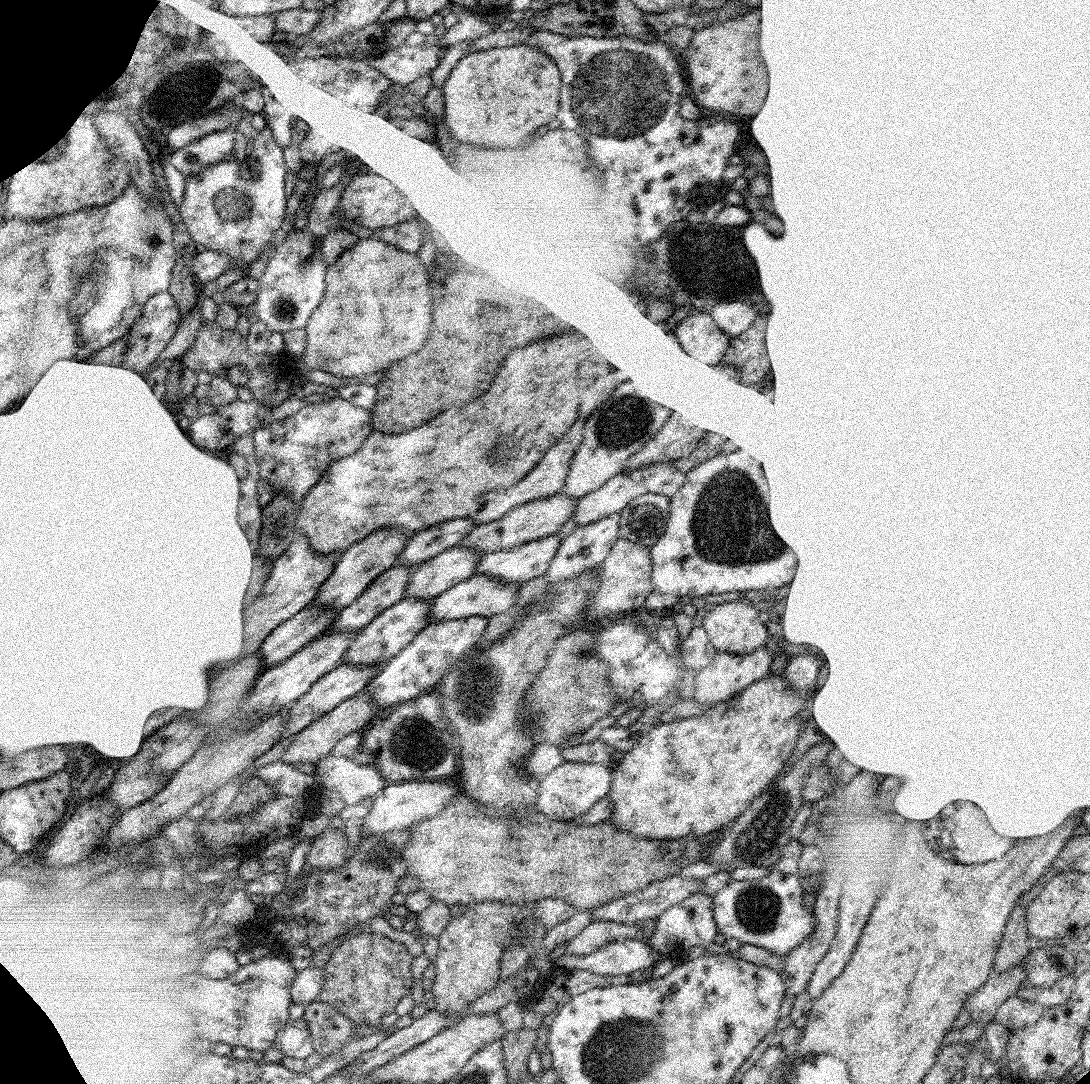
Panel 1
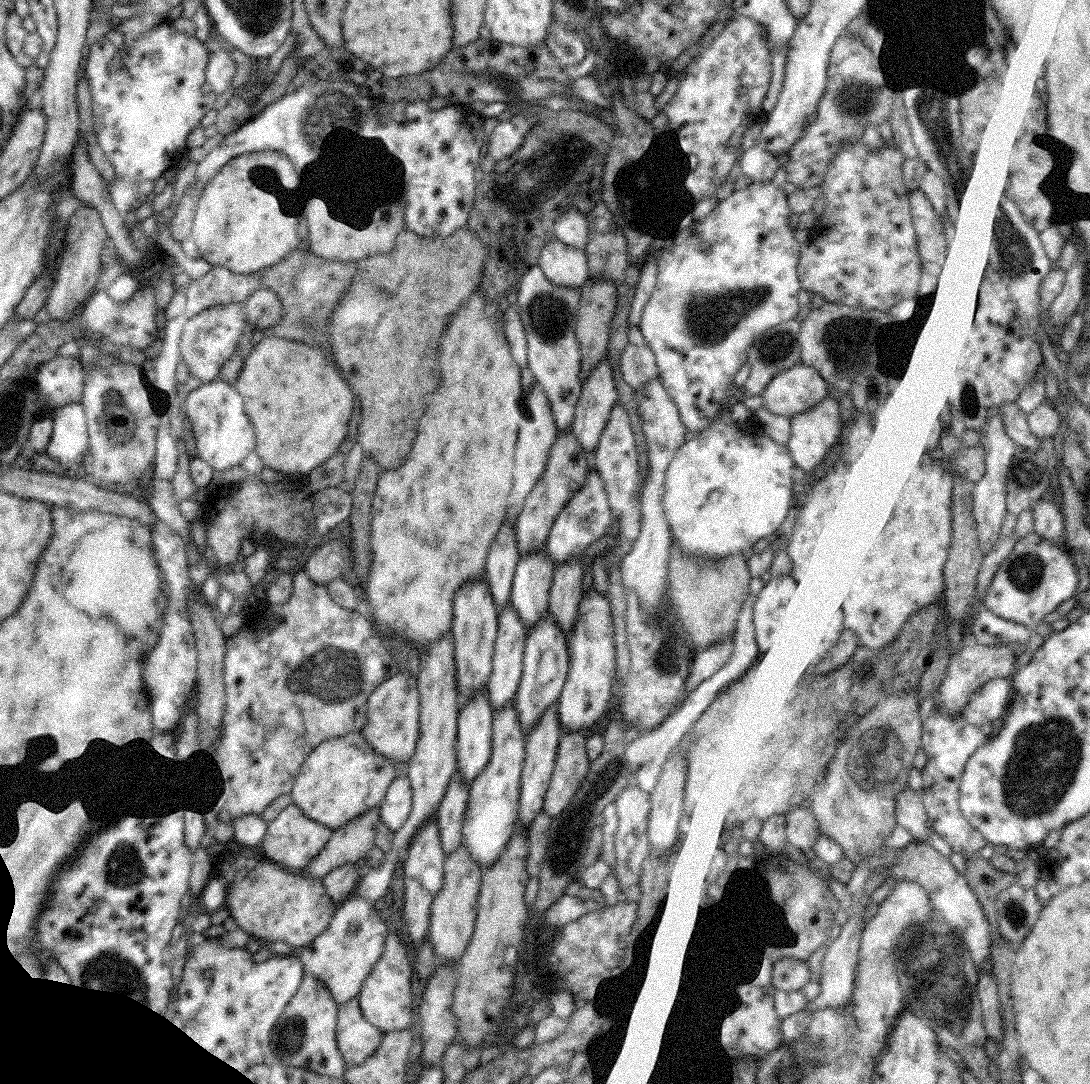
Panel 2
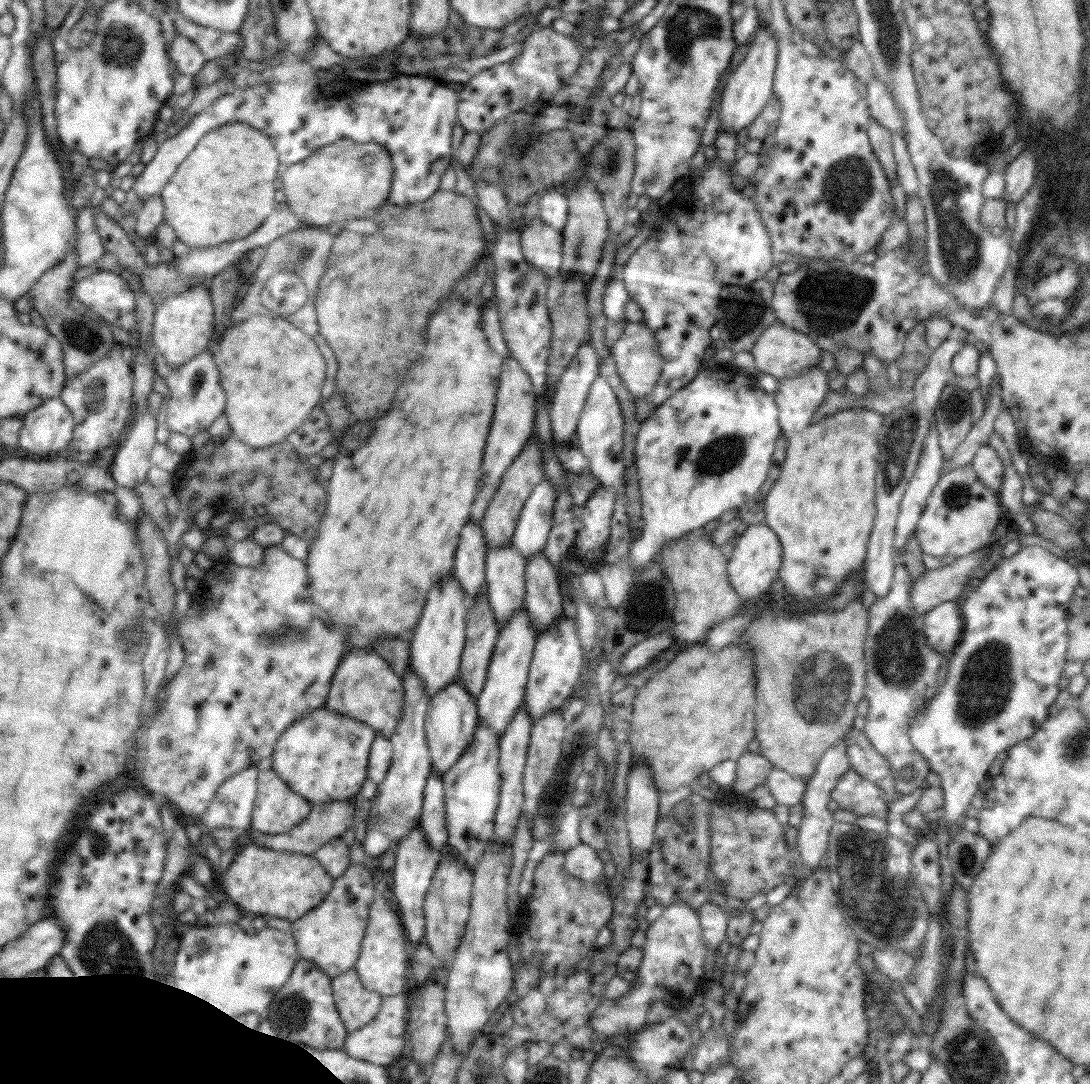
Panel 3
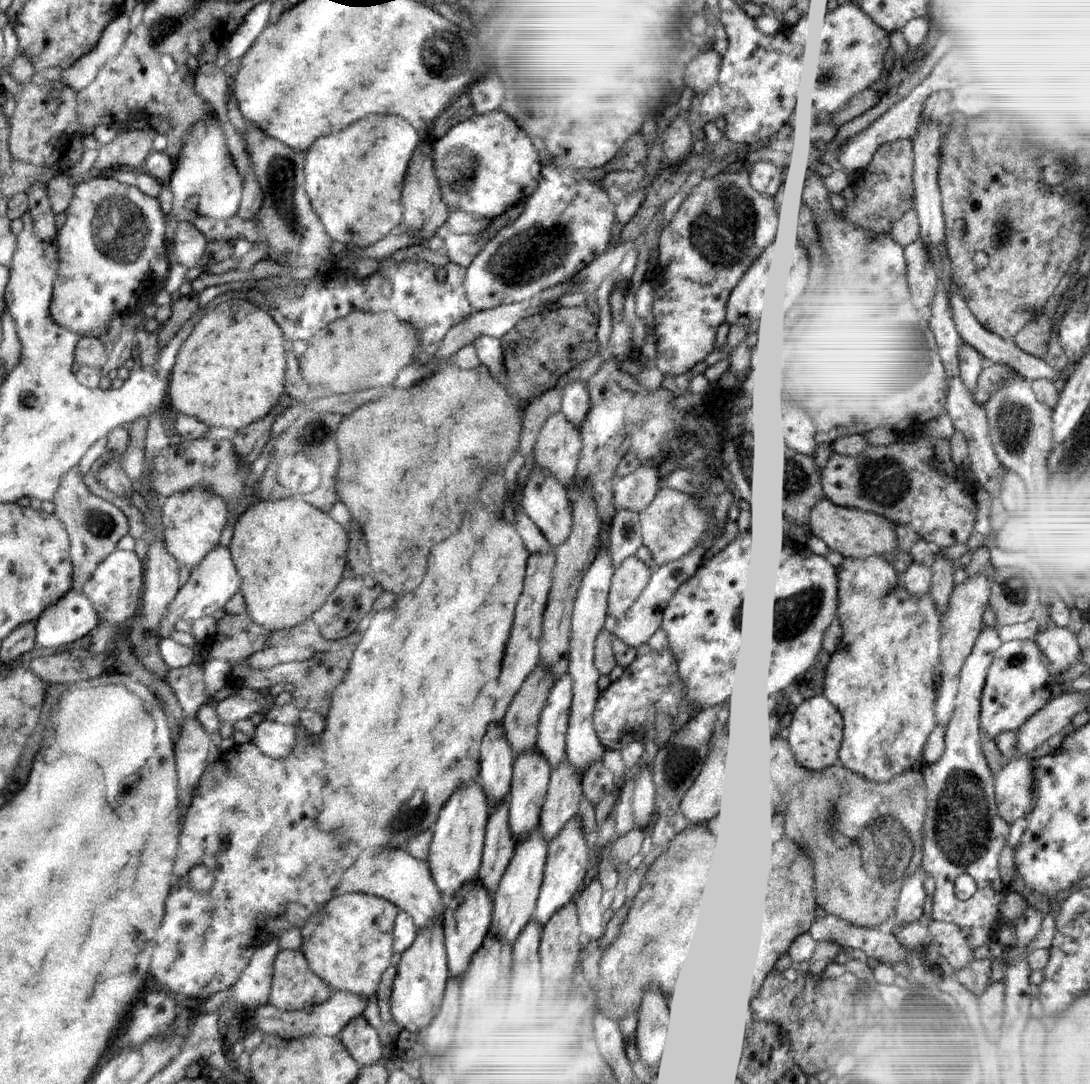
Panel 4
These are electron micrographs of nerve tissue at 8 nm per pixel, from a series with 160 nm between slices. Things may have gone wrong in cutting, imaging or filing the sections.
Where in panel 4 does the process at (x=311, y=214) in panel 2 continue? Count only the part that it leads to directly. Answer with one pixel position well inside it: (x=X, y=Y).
(x=362, y=352)

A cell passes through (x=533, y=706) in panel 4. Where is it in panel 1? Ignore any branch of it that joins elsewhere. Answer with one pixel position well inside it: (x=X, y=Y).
(x=533, y=522)

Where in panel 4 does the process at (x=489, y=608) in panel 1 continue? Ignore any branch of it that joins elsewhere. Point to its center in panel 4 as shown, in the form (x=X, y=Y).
(x=562, y=803)

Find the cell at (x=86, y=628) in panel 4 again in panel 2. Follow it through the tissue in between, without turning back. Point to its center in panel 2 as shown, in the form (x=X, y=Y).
(x=72, y=440)

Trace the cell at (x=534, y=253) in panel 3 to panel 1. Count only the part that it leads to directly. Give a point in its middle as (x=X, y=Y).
(x=701, y=340)

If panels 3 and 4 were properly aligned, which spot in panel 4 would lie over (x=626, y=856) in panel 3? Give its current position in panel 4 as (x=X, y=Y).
(x=633, y=1023)

